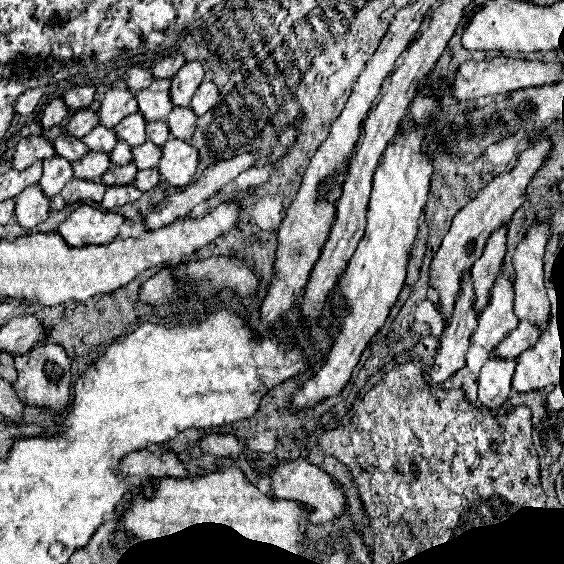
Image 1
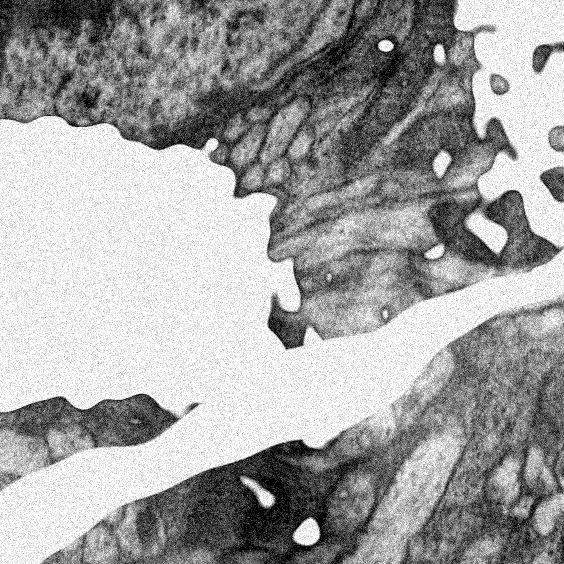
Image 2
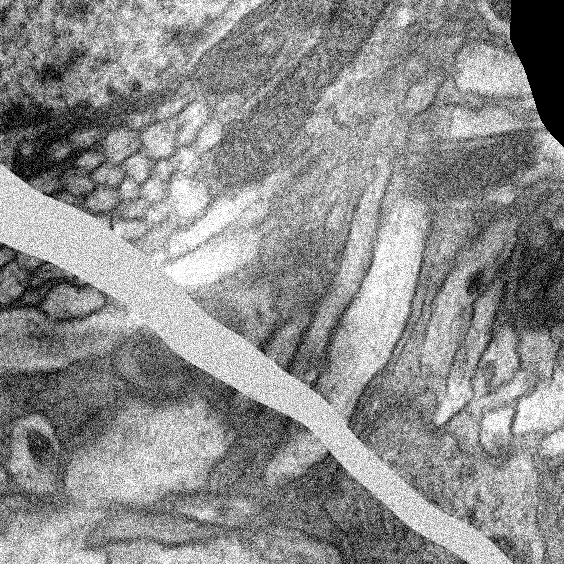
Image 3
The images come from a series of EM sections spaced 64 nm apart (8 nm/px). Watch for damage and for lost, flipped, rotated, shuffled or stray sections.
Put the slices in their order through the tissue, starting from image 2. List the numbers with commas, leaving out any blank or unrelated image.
2, 3, 1

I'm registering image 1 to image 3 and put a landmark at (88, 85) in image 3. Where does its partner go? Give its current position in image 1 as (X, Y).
(97, 34)

